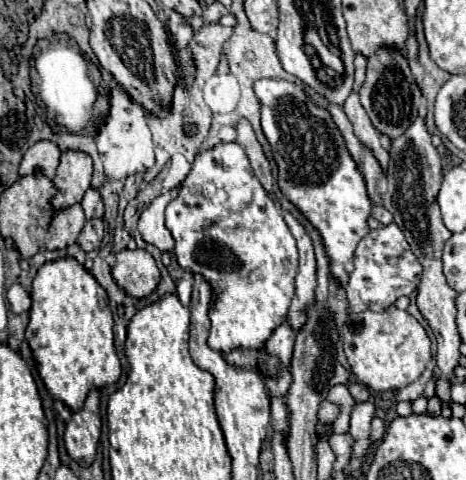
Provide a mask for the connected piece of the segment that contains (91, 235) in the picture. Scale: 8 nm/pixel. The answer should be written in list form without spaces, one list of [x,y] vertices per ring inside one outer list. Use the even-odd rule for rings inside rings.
[[[89,219],[79,235],[79,245],[85,249],[85,251],[95,251],[99,249],[101,245],[101,239],[103,239],[103,219]]]

